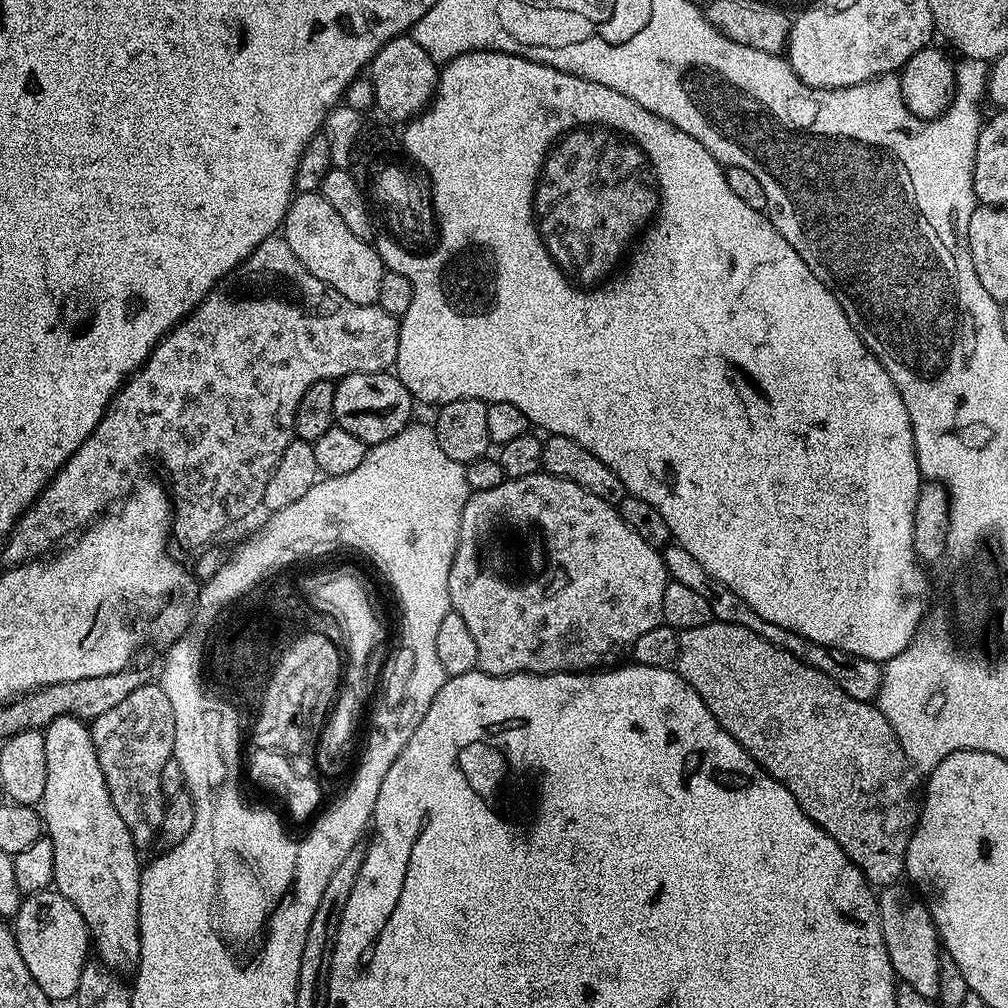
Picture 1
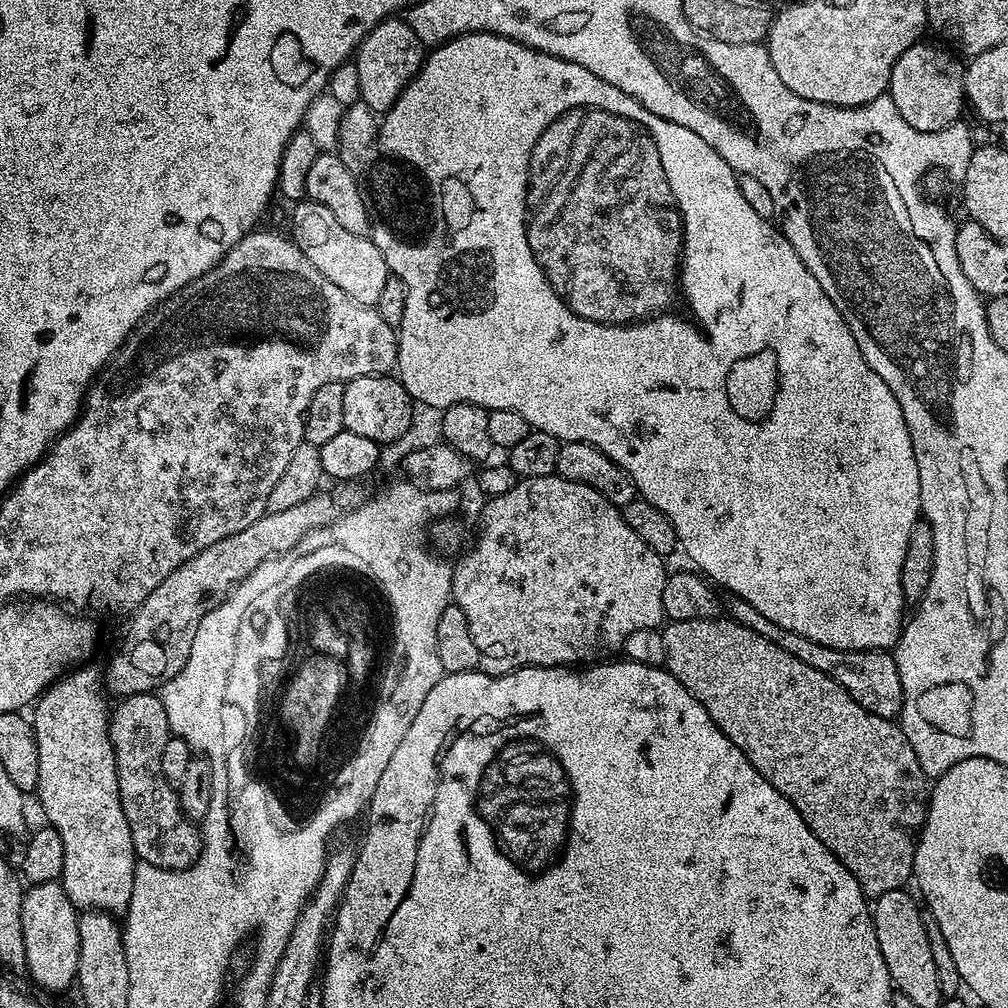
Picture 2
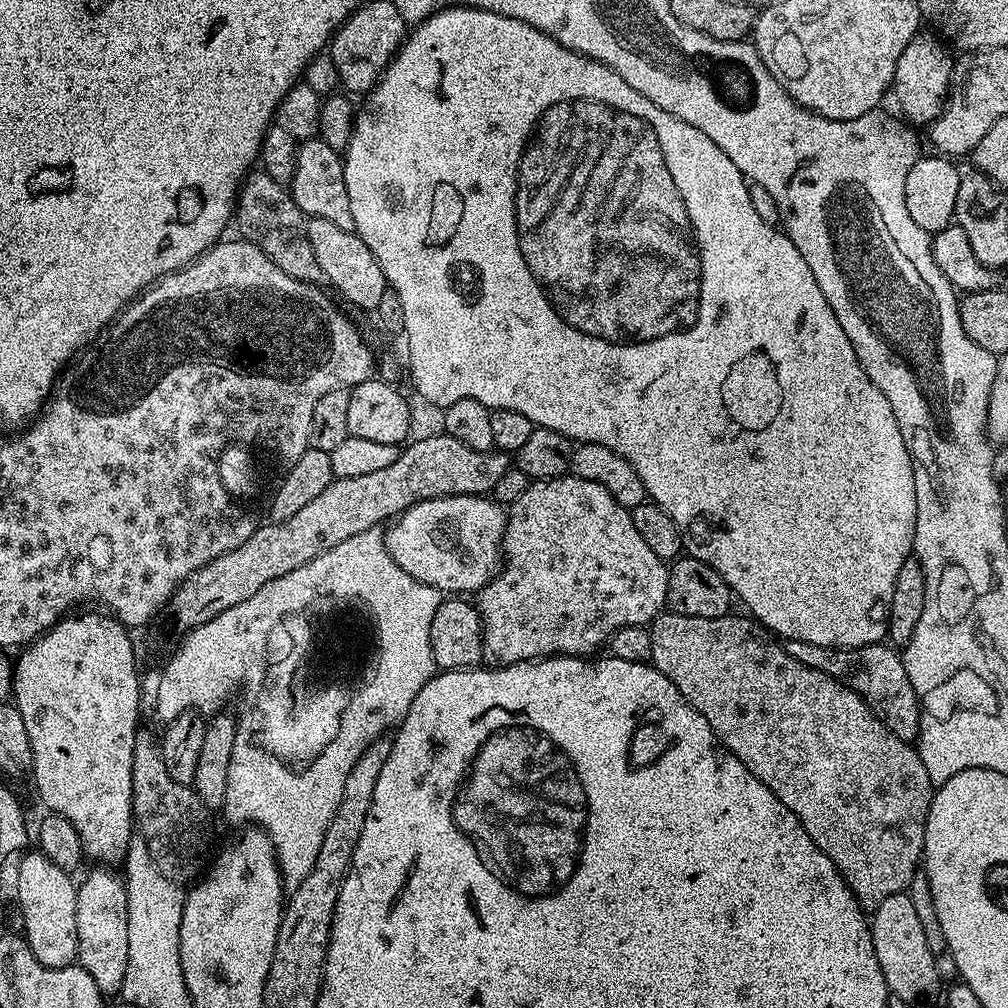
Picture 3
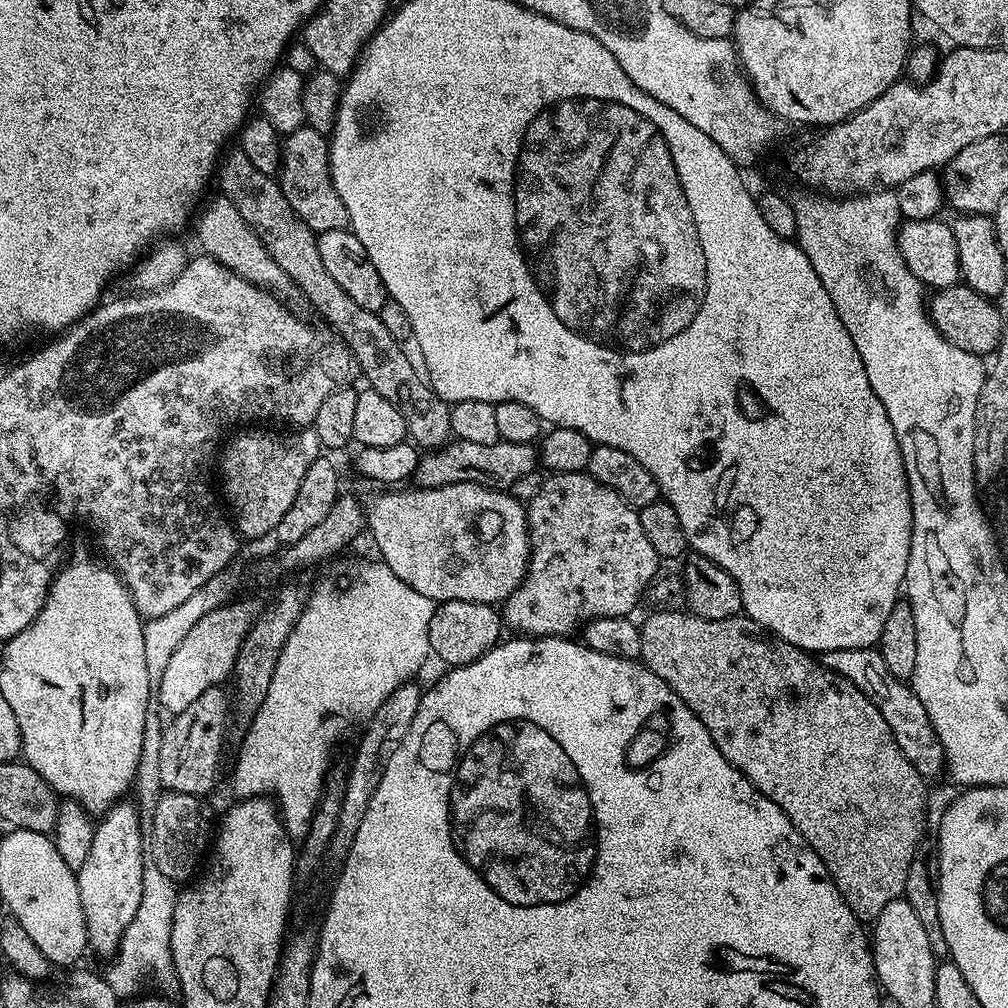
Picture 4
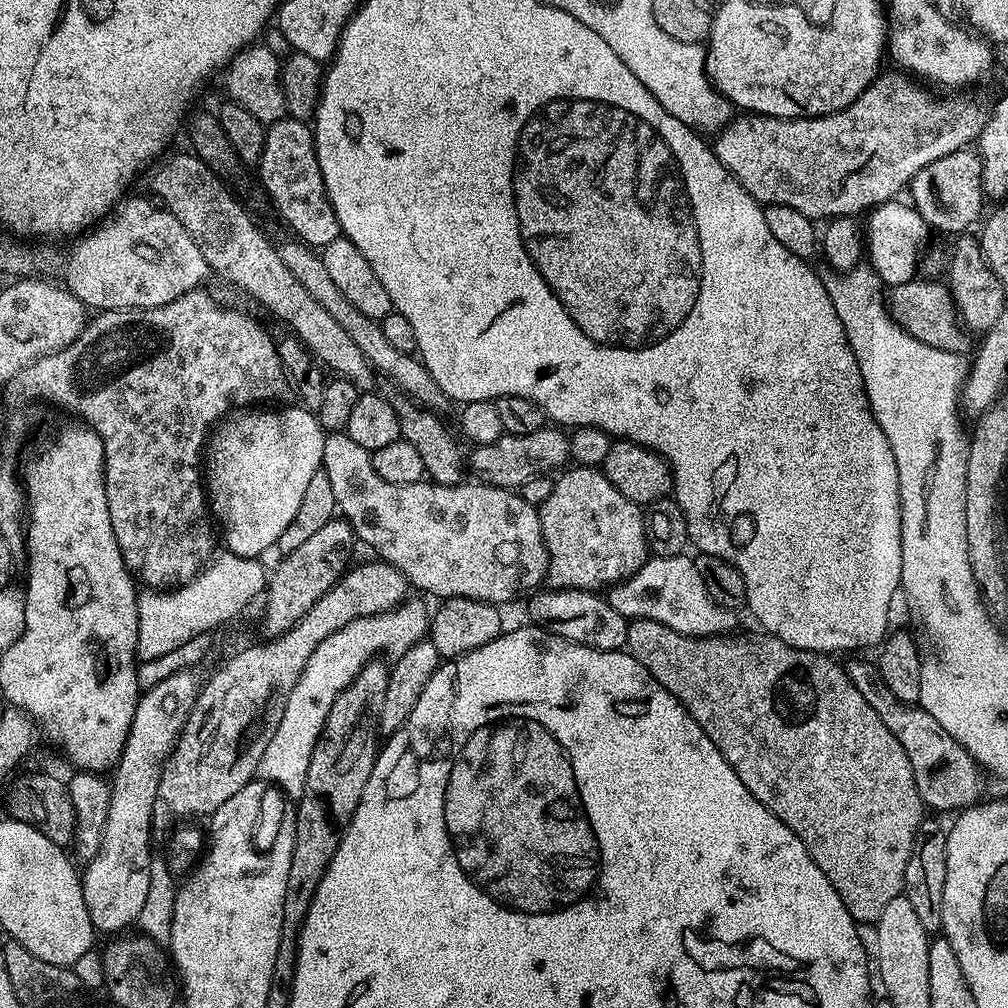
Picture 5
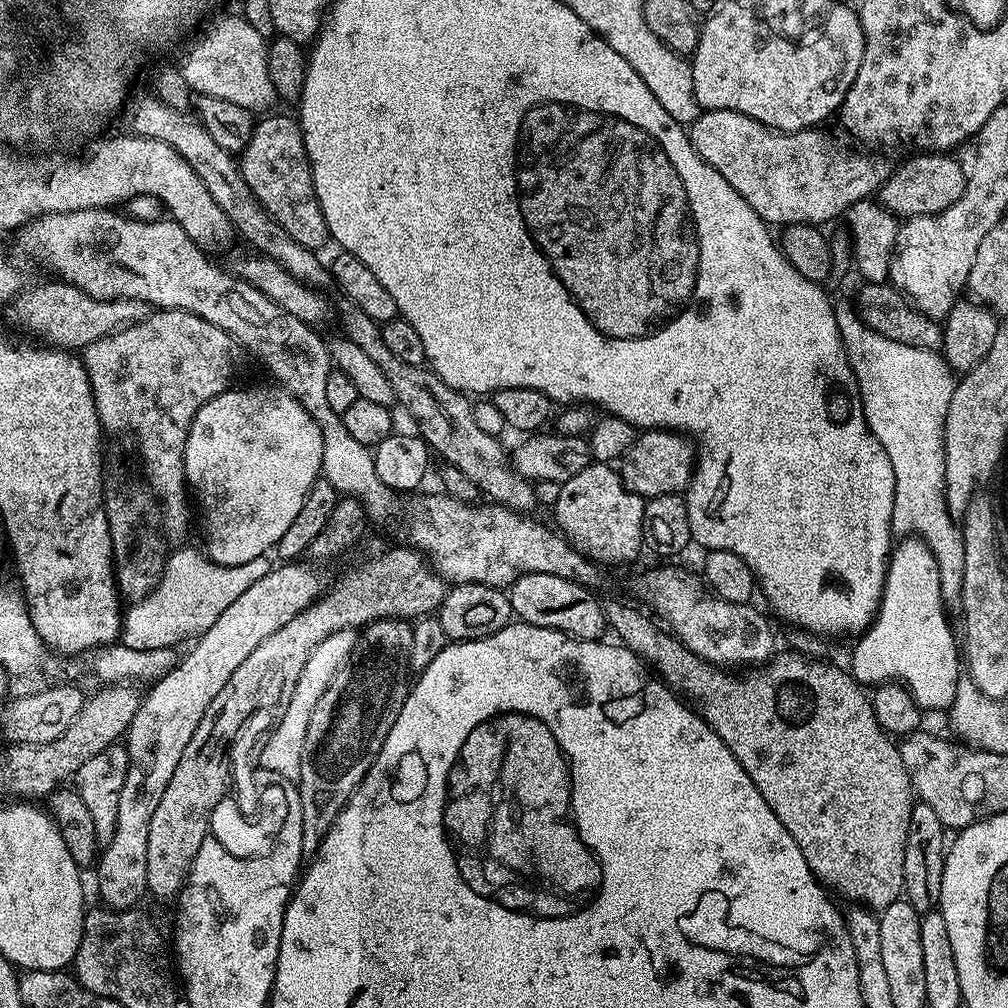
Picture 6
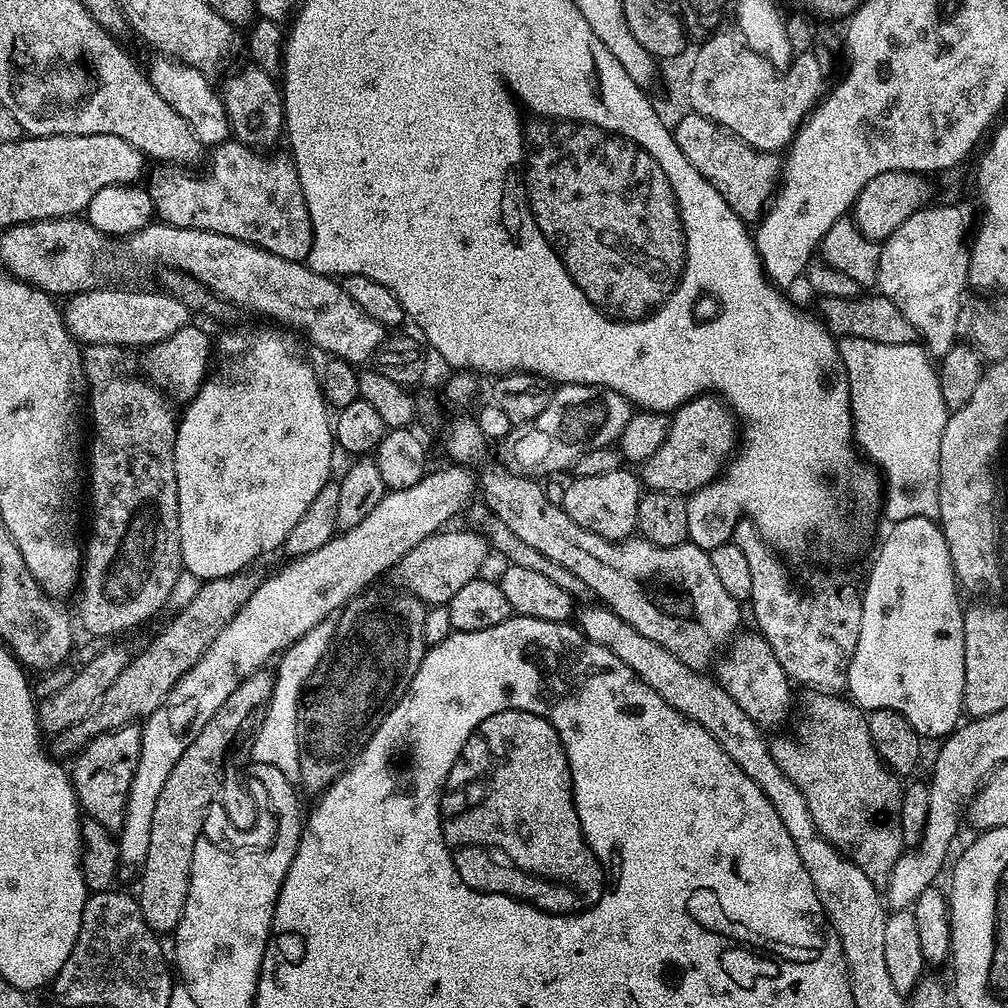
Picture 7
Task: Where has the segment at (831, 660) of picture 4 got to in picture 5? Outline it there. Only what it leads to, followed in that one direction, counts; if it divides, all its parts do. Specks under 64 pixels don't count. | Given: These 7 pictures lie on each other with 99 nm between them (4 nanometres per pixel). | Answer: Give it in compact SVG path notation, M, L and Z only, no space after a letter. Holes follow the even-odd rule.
M852 660L846 664L850 682L862 690L862 698L874 706L874 710L886 722L886 730L902 742L902 750L906 750L906 758L910 758L910 766L914 770L914 782L918 786L918 794L922 802L940 814L956 814L974 804L981 803L984 792L986 773L969 754L924 708L904 704L890 694L886 682L882 682L879 667L868 660Z

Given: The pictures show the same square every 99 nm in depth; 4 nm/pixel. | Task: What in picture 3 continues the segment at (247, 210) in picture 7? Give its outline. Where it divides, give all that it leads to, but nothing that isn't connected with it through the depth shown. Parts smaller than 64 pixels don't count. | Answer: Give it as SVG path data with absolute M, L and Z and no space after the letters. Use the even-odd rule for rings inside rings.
M322 139L305 140L299 145L290 191L305 217L326 218L326 222L334 222L334 226L342 226L342 230L356 231L354 214L350 211L350 194L346 194L344 161L341 153L335 152Z

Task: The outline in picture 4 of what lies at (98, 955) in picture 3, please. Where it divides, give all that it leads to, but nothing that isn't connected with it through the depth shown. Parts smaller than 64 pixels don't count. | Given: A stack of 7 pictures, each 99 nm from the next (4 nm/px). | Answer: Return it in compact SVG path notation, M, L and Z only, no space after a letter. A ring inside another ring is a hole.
M129 802L116 804L95 825L94 842L82 870L76 873L82 898L82 914L86 918L88 946L94 953L111 958L120 948L126 926L142 902L142 874L146 846L140 834L140 812Z

